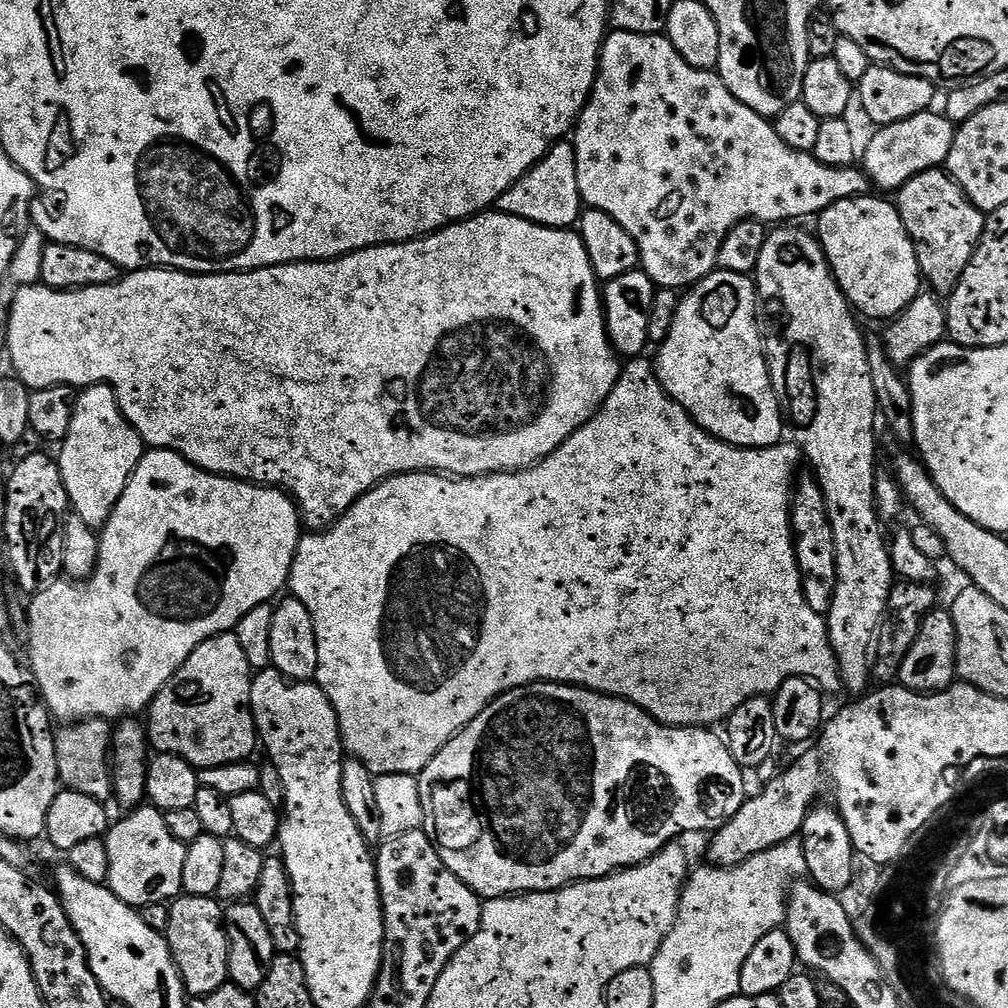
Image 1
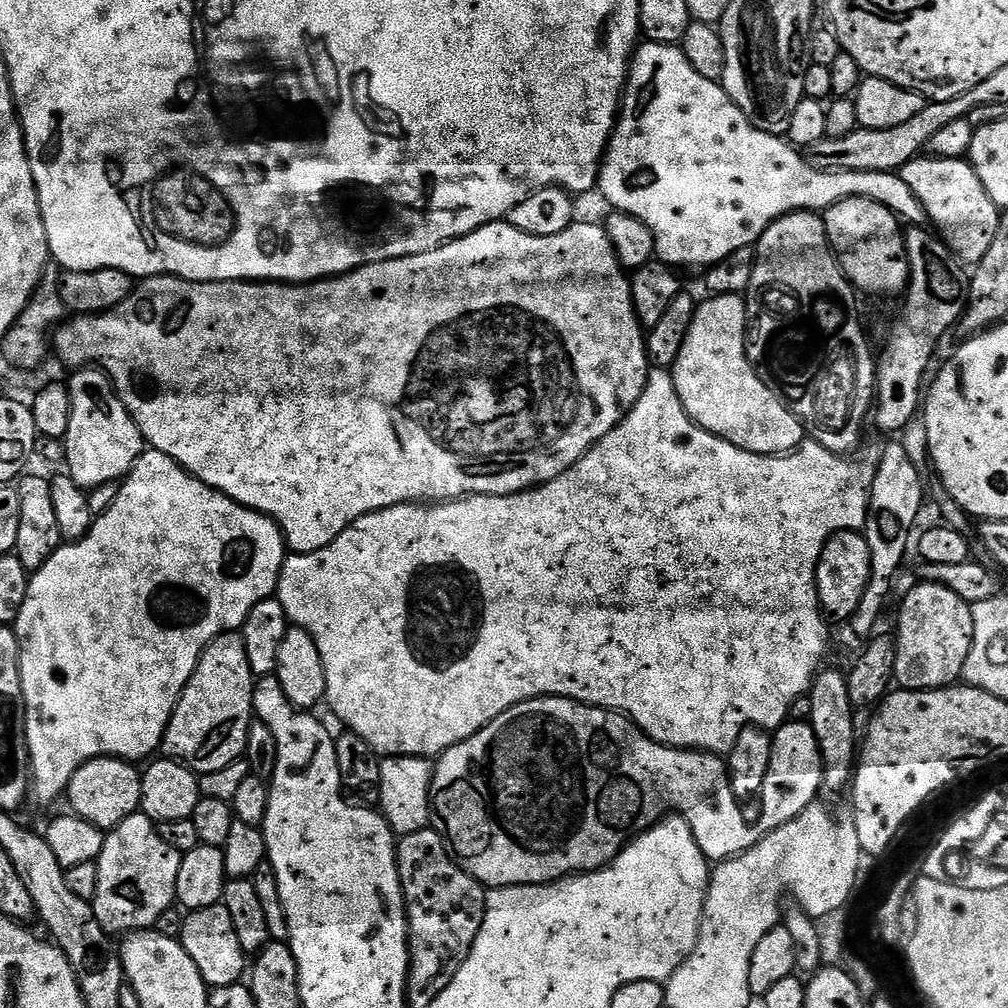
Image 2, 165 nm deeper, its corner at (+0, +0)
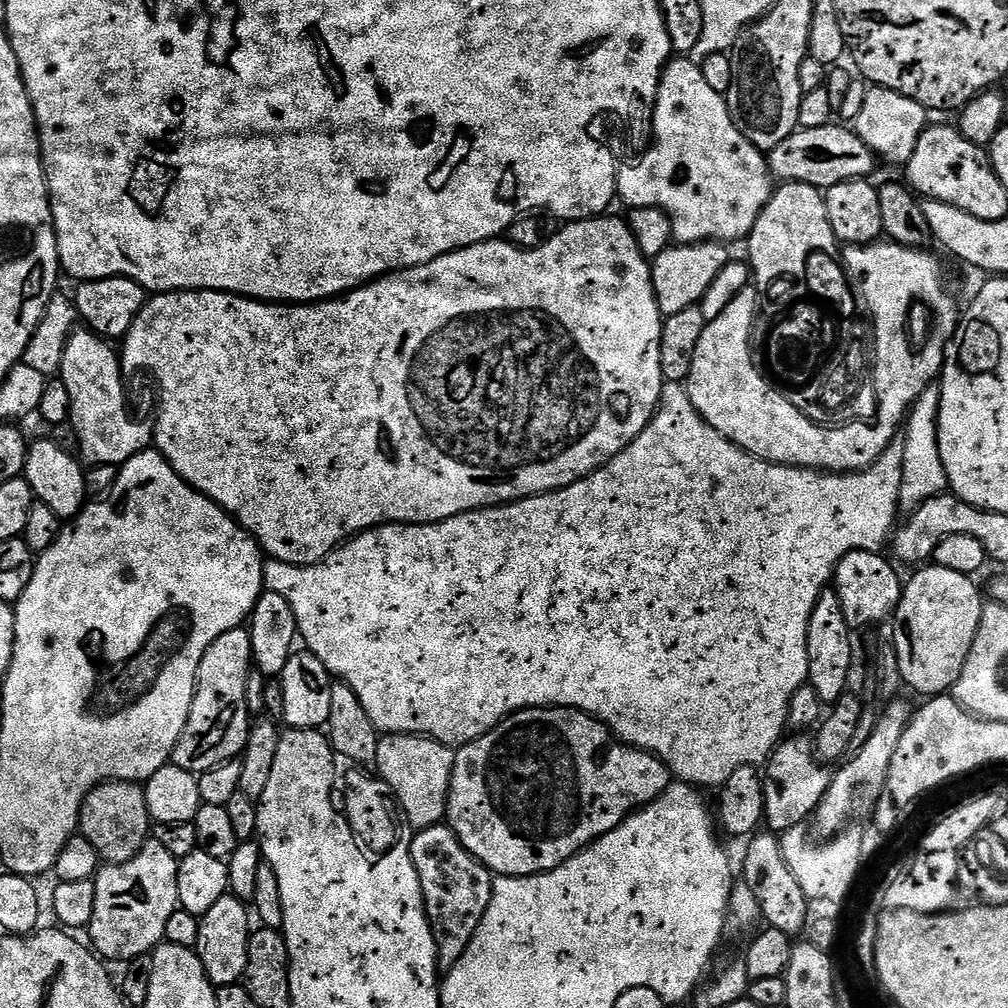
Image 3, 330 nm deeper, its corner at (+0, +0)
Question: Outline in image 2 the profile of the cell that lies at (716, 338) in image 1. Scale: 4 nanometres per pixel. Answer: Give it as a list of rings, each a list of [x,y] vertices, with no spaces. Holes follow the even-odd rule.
[[[712,294],[707,298],[697,303],[686,342],[682,342],[682,350],[670,369],[686,414],[702,430],[747,452],[763,456],[793,452],[804,443],[806,433],[800,419],[766,387],[748,361],[744,349],[744,332],[748,328],[745,297]]]

